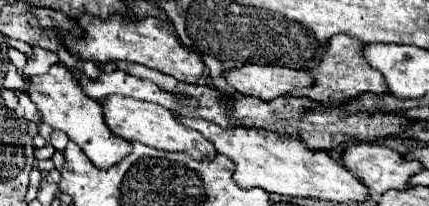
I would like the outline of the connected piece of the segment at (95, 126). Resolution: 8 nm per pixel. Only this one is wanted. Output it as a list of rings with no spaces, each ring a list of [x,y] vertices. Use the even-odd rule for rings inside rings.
[[[56,64],[46,74],[34,76],[34,78],[24,78],[24,82],[26,82],[26,94],[36,104],[36,108],[42,116],[42,122],[56,128],[56,130],[66,132],[68,138],[74,140],[84,150],[84,154],[90,158],[90,162],[96,168],[106,170],[106,168],[118,164],[118,160],[122,160],[124,156],[130,154],[130,144],[124,142],[122,138],[114,136],[106,128],[106,122],[102,120],[100,102],[88,98],[78,88],[74,76],[70,74],[70,70],[66,66]]]

